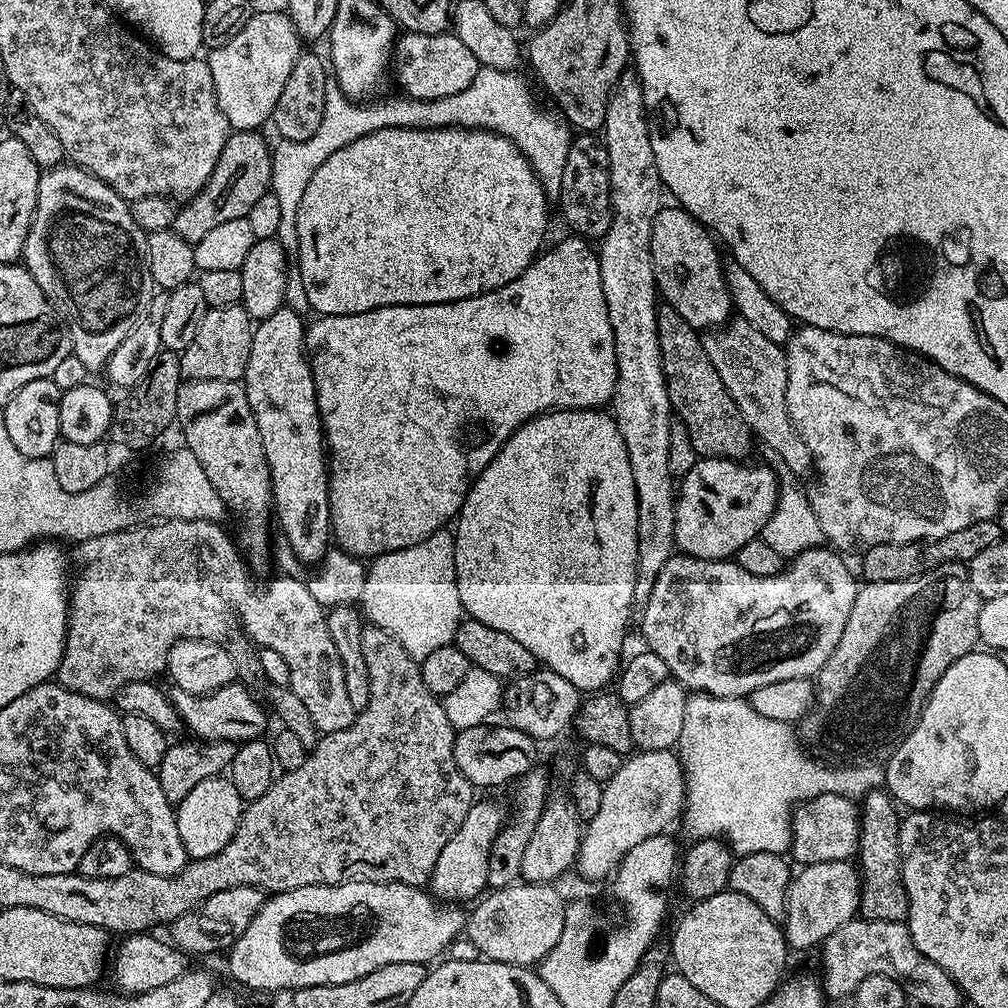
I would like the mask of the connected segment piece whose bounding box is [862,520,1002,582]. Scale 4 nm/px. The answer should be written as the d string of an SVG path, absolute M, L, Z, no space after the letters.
M983 520L982 522L974 522L962 530L958 530L958 534L950 534L931 546L925 547L928 548L925 552L923 552L923 547L920 544L879 544L863 553L863 579L867 582L909 580L928 571L930 565L937 558L939 563L942 564L946 562L963 564L969 560L973 560L978 554L982 554L982 550L986 550L986 546L994 546L994 542L998 542L1000 539L1002 539L1002 533L999 523L996 520Z

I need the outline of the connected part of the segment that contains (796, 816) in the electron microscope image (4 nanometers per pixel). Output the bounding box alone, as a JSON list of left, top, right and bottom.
[790,793,860,865]

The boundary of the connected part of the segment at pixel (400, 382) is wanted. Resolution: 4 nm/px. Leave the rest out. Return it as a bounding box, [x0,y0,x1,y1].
[306,234,616,558]

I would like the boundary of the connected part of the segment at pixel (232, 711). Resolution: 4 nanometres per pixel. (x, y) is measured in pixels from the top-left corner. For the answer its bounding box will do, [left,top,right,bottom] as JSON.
[169,682,266,744]

